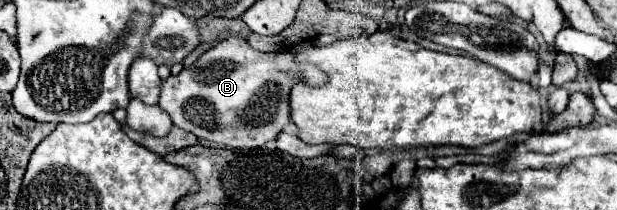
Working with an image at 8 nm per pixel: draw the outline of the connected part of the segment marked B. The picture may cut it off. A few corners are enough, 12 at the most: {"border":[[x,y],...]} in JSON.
{"border":[[230,37],[162,83],[174,125],[258,149],[290,89],[326,85],[290,51]]}

